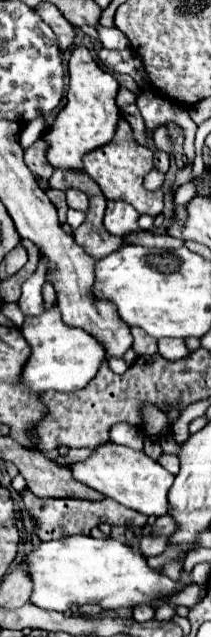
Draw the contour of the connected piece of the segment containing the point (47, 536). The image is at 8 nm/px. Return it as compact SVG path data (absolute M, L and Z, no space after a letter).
M31 491L23 493L23 503L27 513L31 515L31 521L35 525L35 533L41 541L51 541L51 539L61 539L65 535L89 535L93 527L101 523L109 525L125 525L125 527L145 527L147 517L141 515L139 511L121 507L113 499L103 499L103 501L81 501L81 499L41 499L35 497Z

